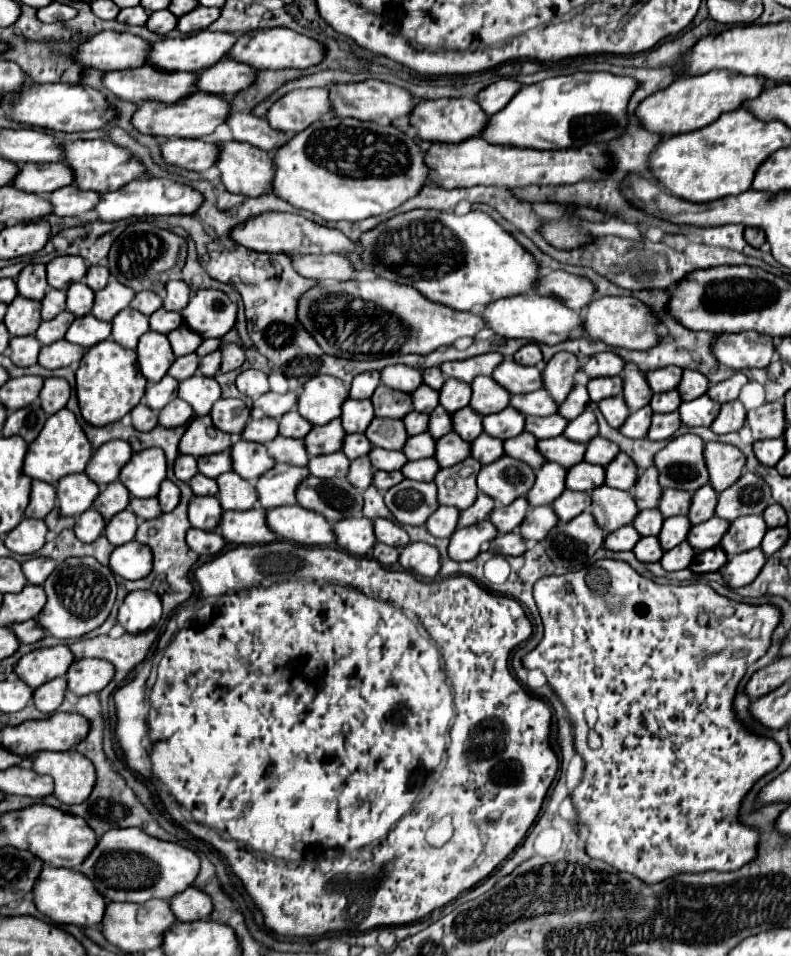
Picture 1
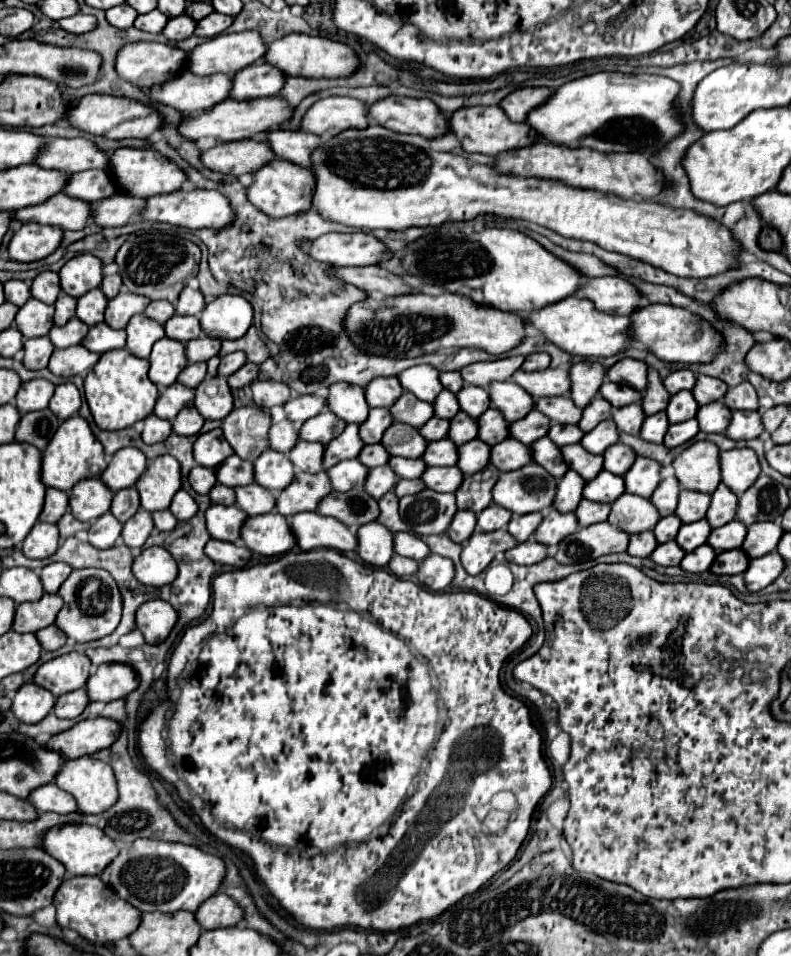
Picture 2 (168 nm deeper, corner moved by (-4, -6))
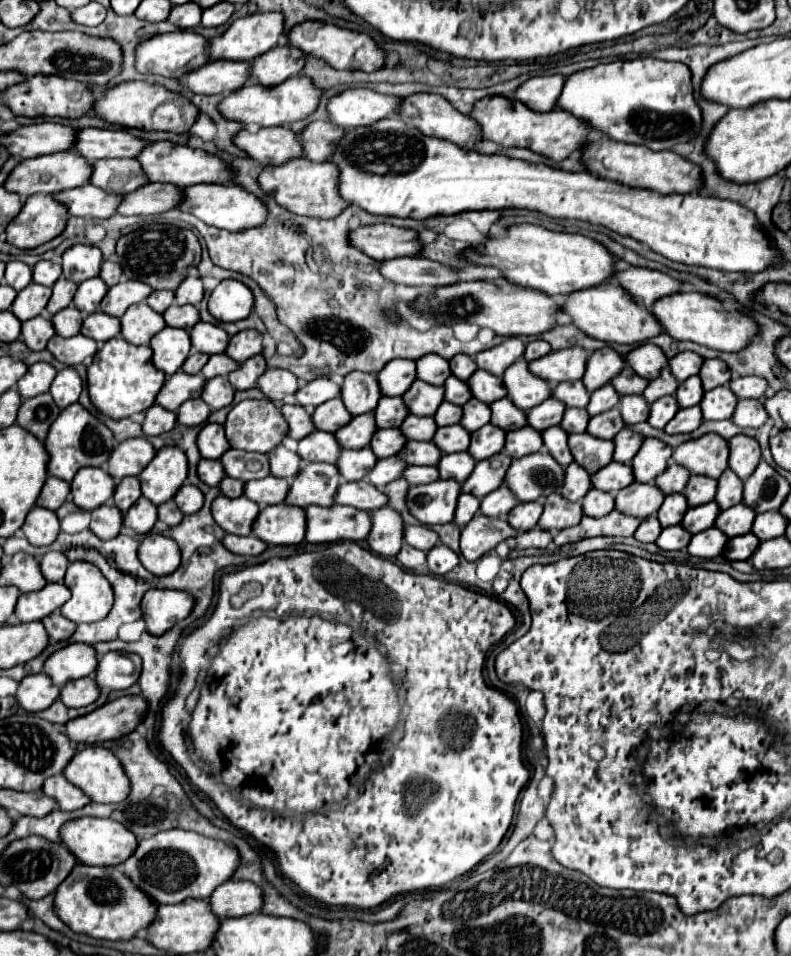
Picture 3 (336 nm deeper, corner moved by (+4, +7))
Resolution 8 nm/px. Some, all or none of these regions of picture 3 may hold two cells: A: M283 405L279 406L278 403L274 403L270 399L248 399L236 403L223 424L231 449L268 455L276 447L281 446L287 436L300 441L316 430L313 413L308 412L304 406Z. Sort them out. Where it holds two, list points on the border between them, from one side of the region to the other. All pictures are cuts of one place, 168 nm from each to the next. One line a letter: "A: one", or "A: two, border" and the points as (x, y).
A: two, border (280, 406), (282, 417), (288, 427), (288, 435)

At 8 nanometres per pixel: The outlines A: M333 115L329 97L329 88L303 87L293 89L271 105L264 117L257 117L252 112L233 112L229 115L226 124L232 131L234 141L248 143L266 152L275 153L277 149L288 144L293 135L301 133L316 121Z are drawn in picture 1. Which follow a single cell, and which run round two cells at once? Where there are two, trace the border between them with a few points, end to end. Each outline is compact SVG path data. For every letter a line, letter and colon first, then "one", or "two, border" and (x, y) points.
A: two, border (265, 117), (275, 128), (293, 134)

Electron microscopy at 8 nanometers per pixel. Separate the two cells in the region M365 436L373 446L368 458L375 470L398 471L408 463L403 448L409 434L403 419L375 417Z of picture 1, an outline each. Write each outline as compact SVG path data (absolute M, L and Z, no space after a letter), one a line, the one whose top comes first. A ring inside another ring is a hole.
M375 417L366 429L365 436L373 447L403 451L409 434L403 419Z
M373 447L368 458L370 462L373 462L375 470L388 472L401 470L403 465L408 463L408 458L403 451L393 451L379 447Z

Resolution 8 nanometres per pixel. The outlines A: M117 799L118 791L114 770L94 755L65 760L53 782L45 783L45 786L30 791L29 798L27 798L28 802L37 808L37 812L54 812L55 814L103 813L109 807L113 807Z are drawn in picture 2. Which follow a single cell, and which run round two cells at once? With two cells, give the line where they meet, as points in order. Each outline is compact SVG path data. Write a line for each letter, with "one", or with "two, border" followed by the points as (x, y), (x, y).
A: two, border (53, 781), (75, 800), (78, 811)

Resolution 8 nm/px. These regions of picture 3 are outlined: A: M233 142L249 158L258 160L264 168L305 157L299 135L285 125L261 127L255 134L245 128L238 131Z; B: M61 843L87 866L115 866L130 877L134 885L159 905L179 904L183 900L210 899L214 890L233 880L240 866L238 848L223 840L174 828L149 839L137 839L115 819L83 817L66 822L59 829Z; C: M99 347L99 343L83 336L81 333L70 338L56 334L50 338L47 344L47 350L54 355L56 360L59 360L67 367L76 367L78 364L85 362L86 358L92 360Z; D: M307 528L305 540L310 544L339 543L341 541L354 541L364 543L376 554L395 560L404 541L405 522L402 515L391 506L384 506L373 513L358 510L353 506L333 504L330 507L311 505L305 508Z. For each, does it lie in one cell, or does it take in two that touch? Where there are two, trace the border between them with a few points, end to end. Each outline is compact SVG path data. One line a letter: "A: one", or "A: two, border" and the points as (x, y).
A: one
B: two, border (139, 840), (134, 851), (118, 867)
C: one
D: two, border (371, 513), (371, 527), (364, 542)

